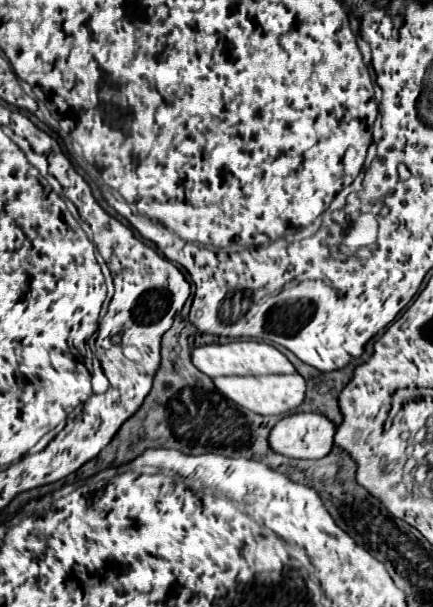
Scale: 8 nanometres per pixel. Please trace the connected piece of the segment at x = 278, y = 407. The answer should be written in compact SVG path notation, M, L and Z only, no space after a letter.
M286 374L286 376L230 376L230 378L214 378L216 388L234 400L238 406L258 412L262 416L274 414L288 414L296 410L306 398L306 378L300 374Z

